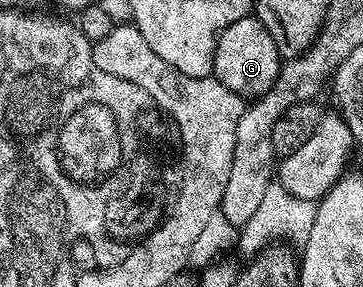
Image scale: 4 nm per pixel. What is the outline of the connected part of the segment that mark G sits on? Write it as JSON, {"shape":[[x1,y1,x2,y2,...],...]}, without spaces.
{"shape":[[250,16,235,20,235,24,228,26,217,37,212,77,227,84,227,88,231,88,231,92,235,92,240,98,256,100,269,91,281,70,282,61,275,40,271,40,271,32,263,28,256,16]]}

